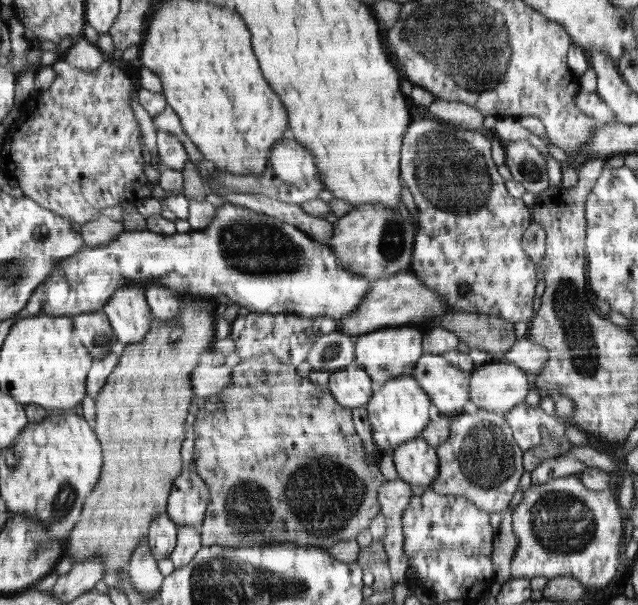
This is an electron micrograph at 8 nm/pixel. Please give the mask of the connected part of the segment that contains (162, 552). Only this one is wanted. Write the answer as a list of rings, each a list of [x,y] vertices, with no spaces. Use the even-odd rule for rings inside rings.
[[[167,511],[153,521],[147,538],[151,554],[157,562],[170,557],[176,547],[177,535],[178,526],[168,517]]]

